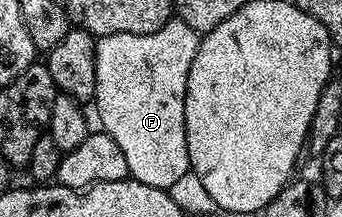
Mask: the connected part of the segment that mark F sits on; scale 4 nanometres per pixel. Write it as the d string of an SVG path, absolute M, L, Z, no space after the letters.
M171 20L159 30L150 34L103 34L97 38L97 63L95 64L95 80L97 81L97 93L95 103L97 102L97 118L101 121L100 129L119 144L123 151L123 156L127 159L127 168L129 177L137 182L151 184L151 188L168 190L169 186L175 184L175 180L184 173L190 171L189 168L189 145L185 135L185 97L187 96L187 76L191 72L191 64L195 60L197 43L199 35L196 30L190 28L188 24L180 20Z

